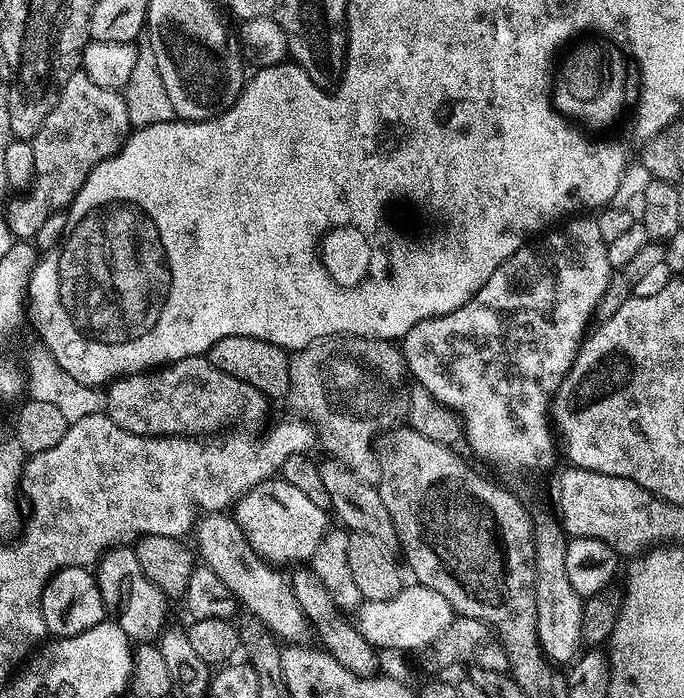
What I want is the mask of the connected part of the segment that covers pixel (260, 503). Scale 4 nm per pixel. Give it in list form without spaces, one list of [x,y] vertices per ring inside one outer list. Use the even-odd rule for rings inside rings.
[[[283,478],[264,480],[240,497],[234,505],[234,519],[246,534],[250,546],[263,560],[267,560],[273,566],[285,566],[284,564],[296,566],[301,562],[311,561],[317,550],[320,549],[320,543],[324,541],[330,531],[327,515],[329,516],[329,513],[326,511],[325,505],[314,502],[305,492],[298,490],[298,486],[294,486],[289,480]]]

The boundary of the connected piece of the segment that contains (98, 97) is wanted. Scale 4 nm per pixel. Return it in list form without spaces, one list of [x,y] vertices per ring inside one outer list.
[[[77,70],[62,86],[58,102],[50,114],[46,114],[46,120],[32,137],[32,149],[34,150],[34,172],[30,187],[25,196],[16,196],[12,201],[7,201],[7,218],[9,228],[16,238],[32,238],[42,224],[55,211],[67,209],[72,199],[78,194],[78,190],[86,182],[90,170],[100,160],[114,155],[124,145],[124,141],[130,135],[130,123],[127,114],[127,102],[123,95],[115,88],[98,86],[98,82],[92,82],[83,70]]]

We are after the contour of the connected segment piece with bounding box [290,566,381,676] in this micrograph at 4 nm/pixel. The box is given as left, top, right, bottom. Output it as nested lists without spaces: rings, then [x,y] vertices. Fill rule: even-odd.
[[[296,566],[291,569],[290,583],[294,590],[294,598],[298,598],[298,606],[308,616],[308,623],[320,635],[323,651],[330,653],[335,660],[342,662],[346,670],[359,676],[375,676],[381,671],[381,653],[360,632],[355,623],[348,624],[345,613],[336,605],[325,577],[319,571],[308,566]],[[312,571],[312,572],[311,572]]]

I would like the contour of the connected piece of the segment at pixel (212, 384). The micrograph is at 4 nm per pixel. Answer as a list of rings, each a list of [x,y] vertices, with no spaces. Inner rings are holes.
[[[207,355],[182,358],[155,370],[121,376],[106,388],[107,415],[118,426],[143,436],[216,434],[225,426],[239,425],[236,424],[239,420],[262,419],[268,412],[268,404],[269,397],[218,370]]]

